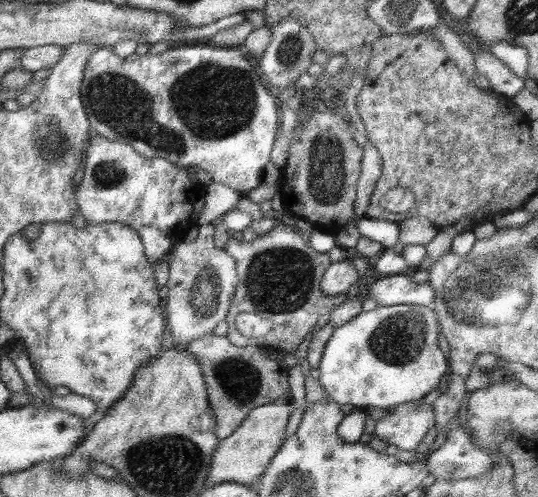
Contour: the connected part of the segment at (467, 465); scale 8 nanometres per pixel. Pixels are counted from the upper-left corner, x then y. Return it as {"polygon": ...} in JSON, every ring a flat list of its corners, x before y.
{"polygon":[[465,426,454,427,446,434,443,444,430,452,424,460,428,474,434,480,463,480,467,477,475,477,485,474,494,468,496,458,484,450,479,450,470,440]]}

